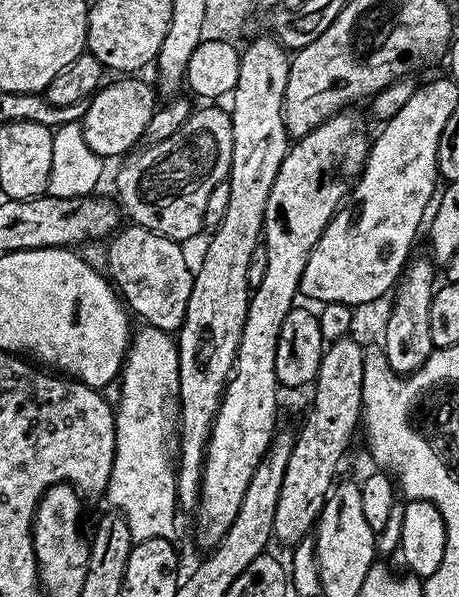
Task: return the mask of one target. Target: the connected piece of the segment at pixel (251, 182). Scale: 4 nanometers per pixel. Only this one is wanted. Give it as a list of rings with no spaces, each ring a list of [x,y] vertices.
[[[270,34],[255,39],[242,48],[239,57],[239,76],[233,94],[230,96],[229,110],[233,125],[233,157],[231,171],[227,174],[229,185],[229,205],[225,217],[210,232],[211,240],[203,251],[203,260],[194,272],[193,293],[189,293],[189,309],[185,309],[185,321],[177,332],[179,348],[179,395],[177,441],[179,439],[179,467],[175,471],[176,497],[178,506],[184,511],[194,512],[199,505],[199,486],[203,484],[203,462],[207,456],[207,442],[211,436],[211,426],[217,417],[217,409],[223,400],[223,390],[235,370],[235,358],[239,352],[241,333],[247,316],[249,288],[247,274],[253,249],[263,238],[265,205],[269,205],[269,193],[277,173],[285,161],[289,150],[289,136],[283,120],[285,85],[289,81],[291,60],[282,43]]]

